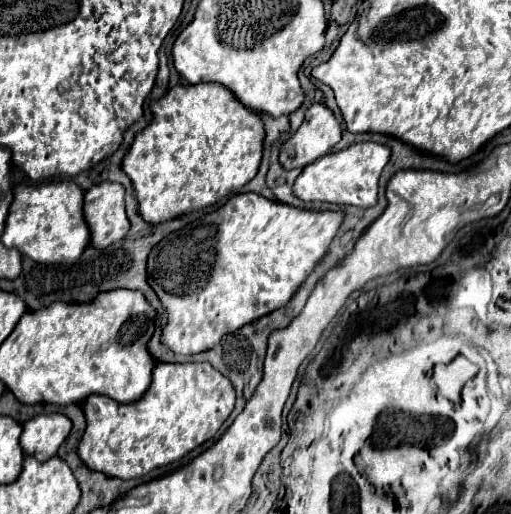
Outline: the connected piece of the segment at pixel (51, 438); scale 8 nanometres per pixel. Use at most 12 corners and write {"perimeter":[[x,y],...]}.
{"perimeter":[[61,413],[23,425],[21,447],[37,461],[53,457],[71,431]]}

